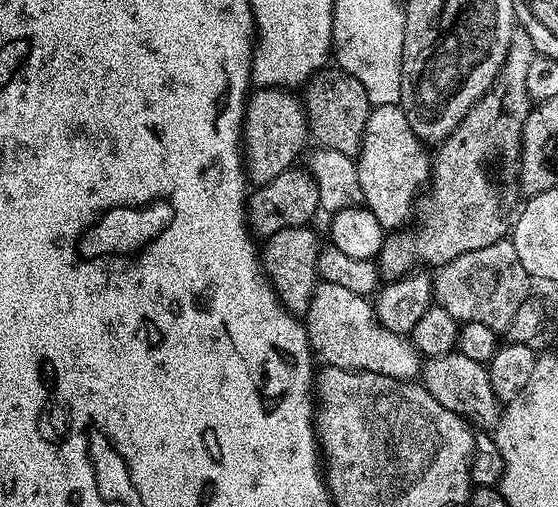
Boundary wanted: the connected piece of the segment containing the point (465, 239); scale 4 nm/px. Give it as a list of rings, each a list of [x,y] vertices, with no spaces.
[[[516,30],[494,85],[474,103],[472,110],[468,110],[450,137],[437,145],[432,156],[432,171],[425,193],[427,196],[423,195],[416,204],[414,228],[395,231],[383,239],[382,248],[376,257],[376,267],[383,277],[405,276],[415,266],[426,266],[422,264],[441,266],[452,262],[452,258],[460,258],[460,254],[468,254],[468,250],[482,250],[484,246],[492,246],[492,242],[507,239],[512,228],[512,217],[520,204],[520,161],[524,155],[522,131],[532,111],[528,94],[528,69],[535,55],[533,38],[522,30]]]

